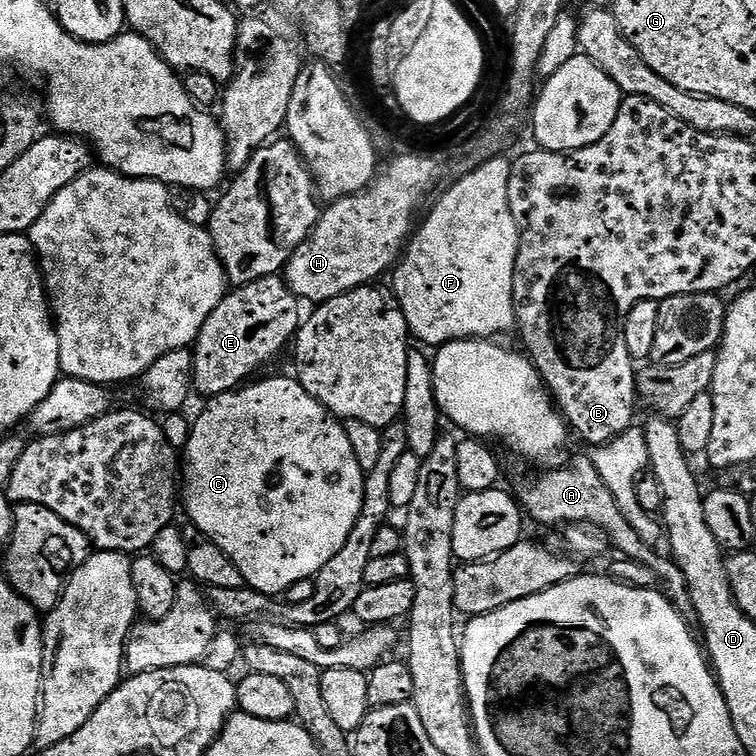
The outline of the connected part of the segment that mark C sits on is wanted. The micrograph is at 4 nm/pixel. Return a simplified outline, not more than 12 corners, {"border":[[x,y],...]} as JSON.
{"border":[[288,376],[211,397],[183,511],[273,598],[346,546],[366,475]]}

